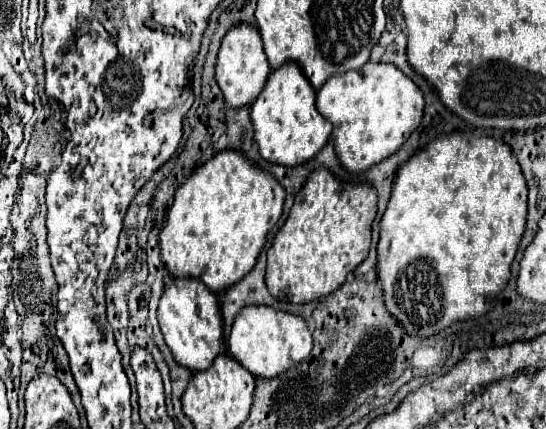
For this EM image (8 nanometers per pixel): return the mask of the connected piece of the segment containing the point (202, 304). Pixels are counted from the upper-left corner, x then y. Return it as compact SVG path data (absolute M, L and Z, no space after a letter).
M189 278L189 280L173 280L159 302L157 310L159 326L165 338L165 344L173 352L175 360L193 370L201 372L209 368L209 364L221 354L221 338L223 338L223 326L221 326L221 312L215 294L201 284L201 280Z

